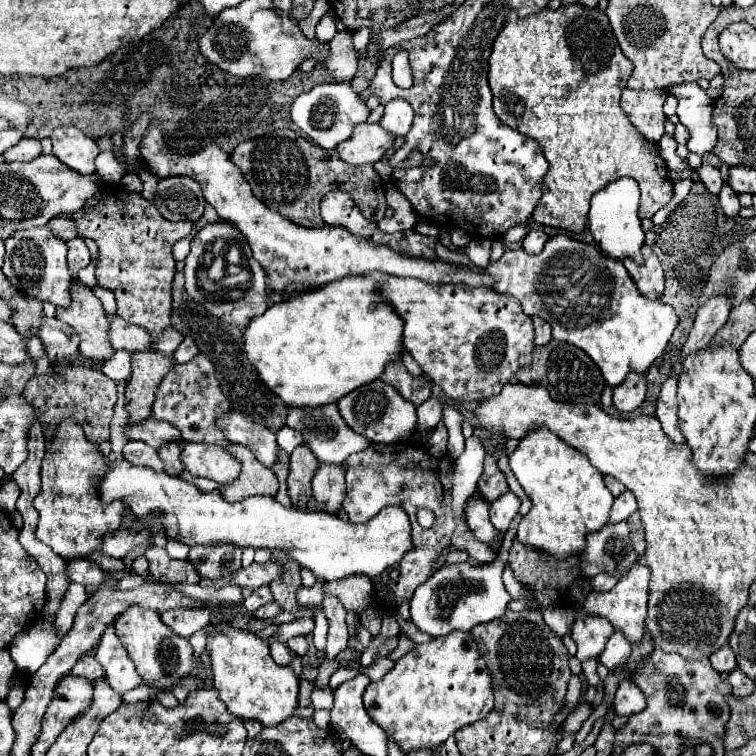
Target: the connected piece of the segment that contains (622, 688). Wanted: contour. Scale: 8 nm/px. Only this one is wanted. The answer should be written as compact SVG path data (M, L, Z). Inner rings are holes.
M621 680L617 694L615 694L615 712L619 716L631 716L641 712L647 704L645 704L645 696L641 694L641 690L631 682L631 680Z

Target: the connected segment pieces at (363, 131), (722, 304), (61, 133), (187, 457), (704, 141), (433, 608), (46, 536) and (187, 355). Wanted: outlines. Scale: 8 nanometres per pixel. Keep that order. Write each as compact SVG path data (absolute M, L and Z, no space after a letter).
M361 124L355 126L353 136L341 142L335 150L341 160L349 162L351 166L373 164L385 156L385 152L393 146L395 136L385 132L379 124Z
M719 294L717 298L709 298L709 302L705 302L697 310L697 318L695 318L693 330L683 346L683 354L673 364L675 374L681 372L681 358L685 354L695 352L699 348L705 348L713 340L713 334L717 334L717 330L727 322L727 316L731 312L731 302L733 302L733 298L729 298L727 294Z
M59 126L51 134L53 154L71 170L81 174L95 172L95 158L99 154L99 146L93 138L87 138L75 126Z
M185 442L181 450L181 464L193 476L209 478L219 484L227 484L237 478L241 466L227 454L221 446L215 444L191 444Z
M697 82L673 86L669 92L679 100L677 116L679 122L689 130L687 148L699 156L713 150L717 142L717 126L713 126L715 100L705 90L701 90Z
M517 514L511 522L502 541L497 562L493 562L491 566L487 566L487 564L485 566L471 566L469 562L443 566L413 592L413 598L409 602L411 622L421 632L427 632L429 636L445 636L453 630L469 632L475 624L491 622L491 620L503 616L511 596L507 594L507 590L503 586L501 574L503 574L503 566L508 563L509 550L521 520L522 516Z
M61 422L55 438L47 446L41 468L41 494L33 506L39 512L37 538L51 546L59 556L73 560L89 556L97 550L99 538L105 532L119 528L119 514L123 516L125 504L113 500L105 504L99 496L99 482L107 472L107 458L97 444L89 442L77 422Z
M185 338L181 344L179 344L179 348L175 350L175 360L177 362L189 362L195 354L197 354L199 350L197 350L197 344L191 340L191 338Z

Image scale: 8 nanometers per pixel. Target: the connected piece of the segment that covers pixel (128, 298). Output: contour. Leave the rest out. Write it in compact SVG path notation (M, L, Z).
M103 184L97 198L91 198L79 212L73 214L77 222L77 232L81 238L91 238L99 246L99 264L97 264L97 282L103 288L109 288L117 300L117 316L125 322L141 326L149 332L151 344L157 344L163 330L171 326L171 284L175 276L175 258L173 244L179 238L185 238L193 232L193 222L165 220L153 202L145 200L141 194L127 192L119 184Z

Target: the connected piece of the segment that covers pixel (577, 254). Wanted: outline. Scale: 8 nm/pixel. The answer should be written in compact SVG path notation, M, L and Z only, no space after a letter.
M565 234L549 238L541 254L527 254L523 248L505 250L499 260L487 266L487 272L493 278L493 288L501 294L505 292L517 298L527 316L539 316L547 320L553 328L555 340L569 342L585 350L585 354L589 354L589 358L593 358L593 362L599 366L609 386L621 384L629 372L647 372L653 360L665 352L665 346L677 326L675 310L661 300L645 298L629 278L629 272L621 260L605 258L599 248L573 240Z

